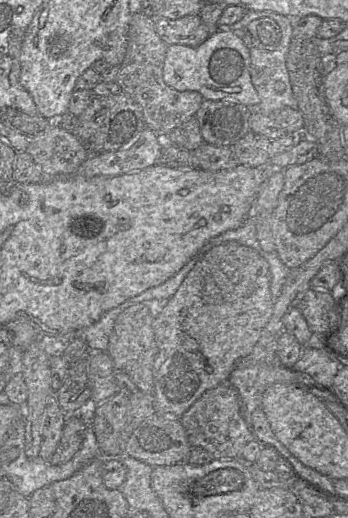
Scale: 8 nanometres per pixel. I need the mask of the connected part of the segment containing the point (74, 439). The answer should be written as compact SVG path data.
M67 415L58 446L49 462L60 465L68 462L80 449L86 425L80 415Z

